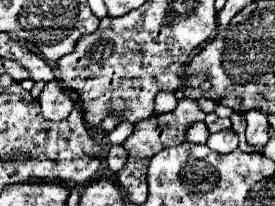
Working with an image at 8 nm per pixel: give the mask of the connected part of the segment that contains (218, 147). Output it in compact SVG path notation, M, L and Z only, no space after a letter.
M226 129L226 131L218 131L218 133L212 133L208 137L208 143L206 143L212 151L218 151L218 153L230 153L234 149L238 149L238 133L232 131L232 129Z

